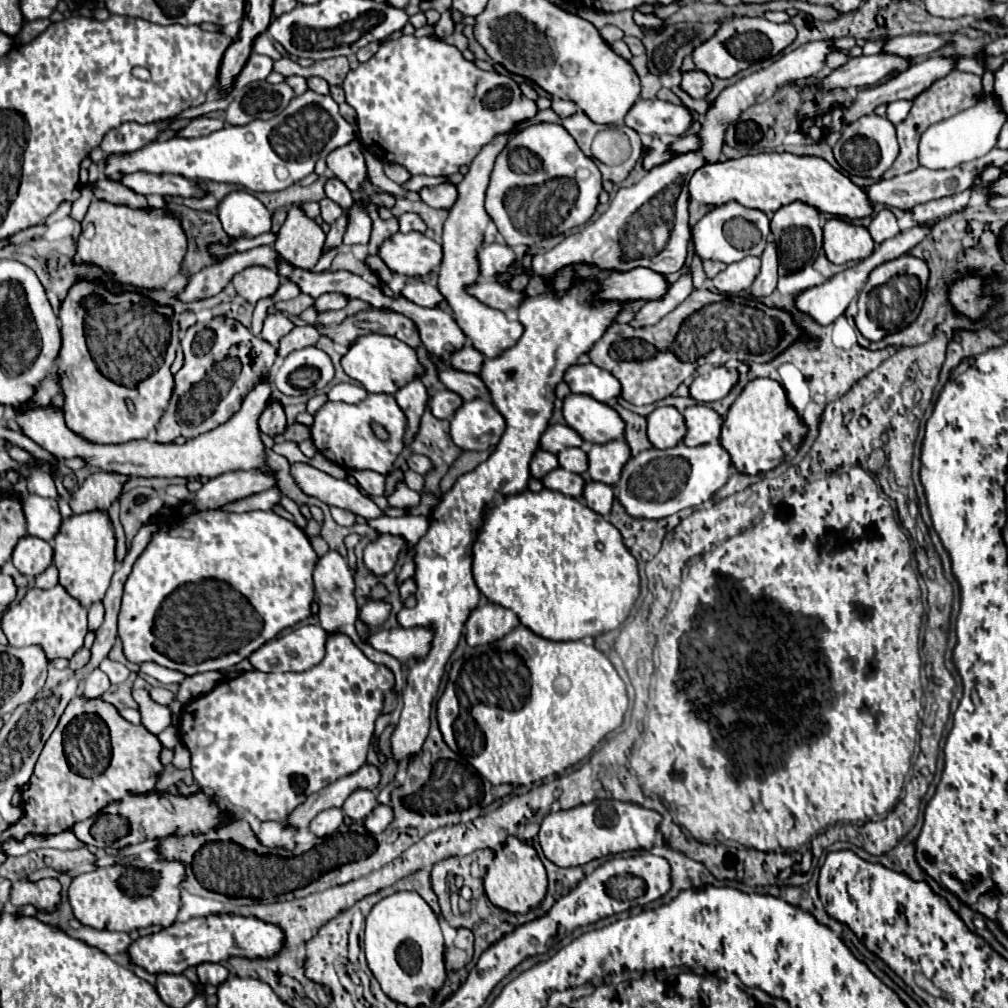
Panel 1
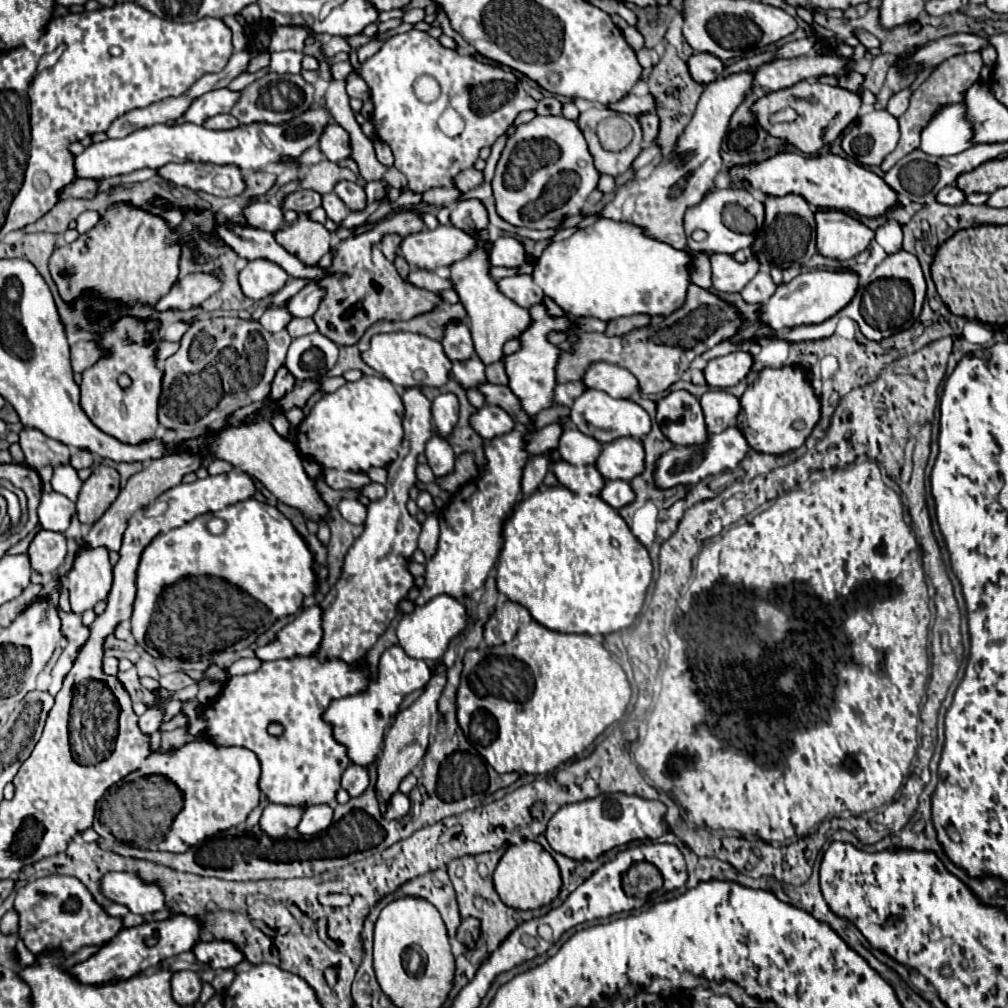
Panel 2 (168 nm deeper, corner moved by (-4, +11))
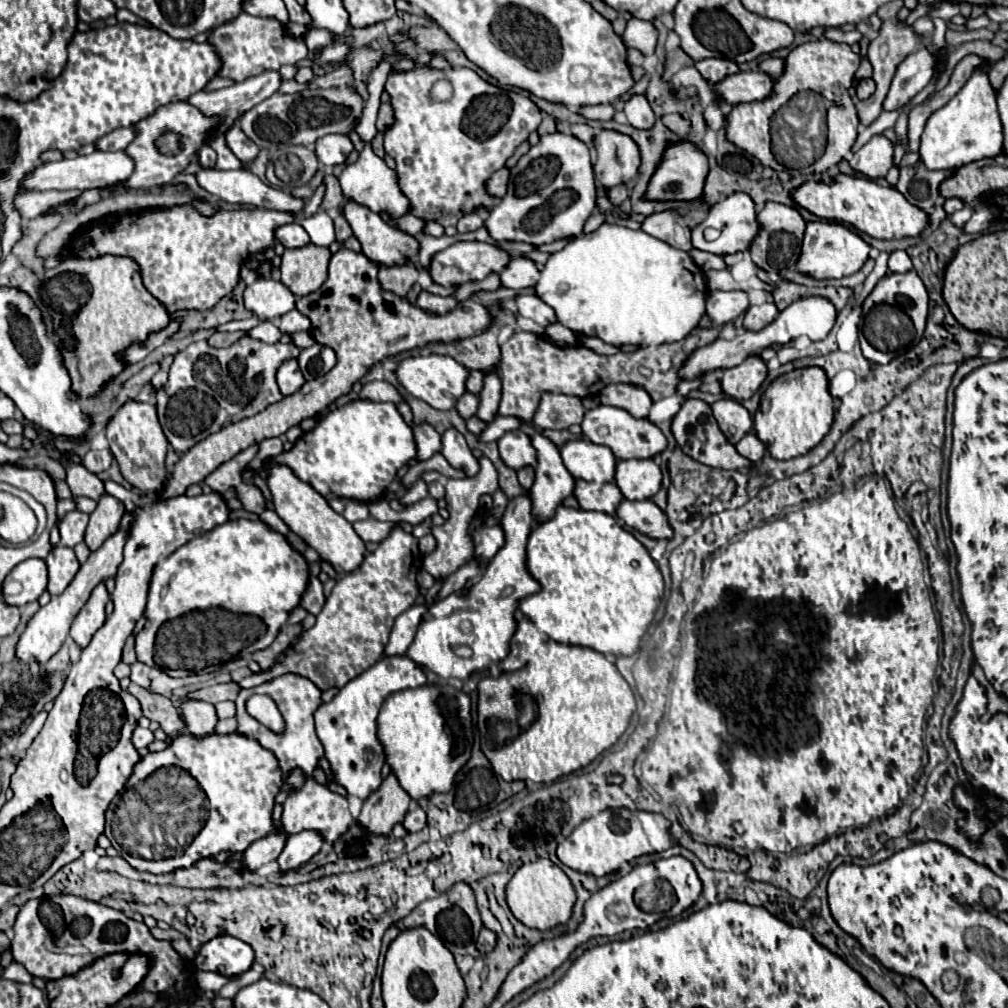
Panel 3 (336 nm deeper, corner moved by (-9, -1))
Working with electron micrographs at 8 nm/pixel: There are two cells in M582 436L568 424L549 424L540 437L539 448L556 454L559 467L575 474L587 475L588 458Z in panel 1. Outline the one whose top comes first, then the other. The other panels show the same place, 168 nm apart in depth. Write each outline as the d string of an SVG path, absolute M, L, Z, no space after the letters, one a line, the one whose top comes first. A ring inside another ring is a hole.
M549 424L540 437L539 448L551 454L559 454L565 448L584 447L582 436L568 424Z
M584 447L565 448L557 454L559 467L575 474L587 475L588 458Z

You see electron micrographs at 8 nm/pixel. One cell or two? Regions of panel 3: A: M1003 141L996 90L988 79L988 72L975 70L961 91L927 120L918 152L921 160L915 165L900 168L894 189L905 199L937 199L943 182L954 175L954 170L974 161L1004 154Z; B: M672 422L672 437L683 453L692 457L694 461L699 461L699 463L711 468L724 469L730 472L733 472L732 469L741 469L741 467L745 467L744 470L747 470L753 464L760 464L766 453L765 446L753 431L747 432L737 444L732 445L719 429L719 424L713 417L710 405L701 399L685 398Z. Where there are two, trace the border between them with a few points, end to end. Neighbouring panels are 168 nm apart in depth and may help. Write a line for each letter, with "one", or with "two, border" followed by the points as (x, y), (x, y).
A: two, border (920, 161), (930, 169), (954, 169)
B: two, border (734, 445), (734, 448), (752, 464)

